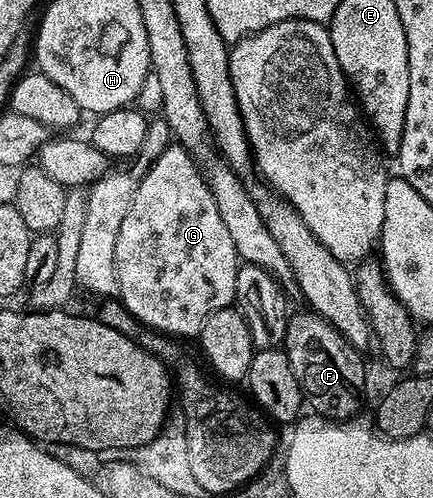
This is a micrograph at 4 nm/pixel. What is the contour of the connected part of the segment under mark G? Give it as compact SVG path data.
M172 143L151 164L151 169L139 177L137 194L129 202L129 210L121 222L121 234L117 234L115 251L118 299L129 314L136 317L146 329L166 336L198 337L203 323L222 308L235 303L235 283L241 267L241 259L229 235L224 219L218 213L210 186L200 165L179 143Z

